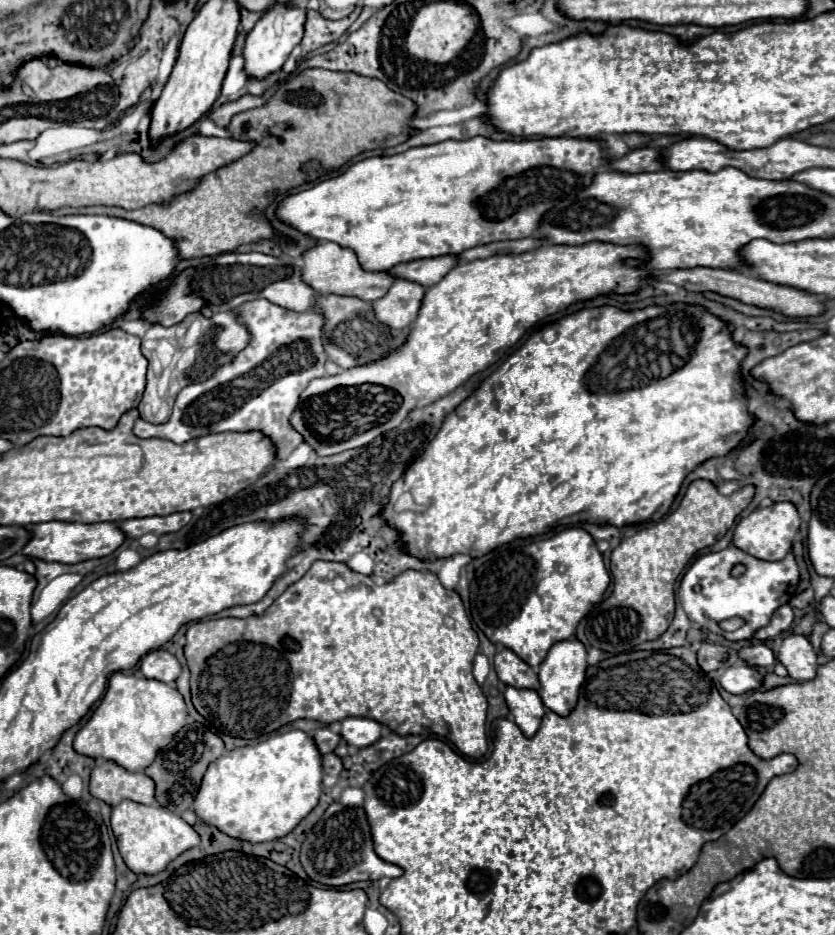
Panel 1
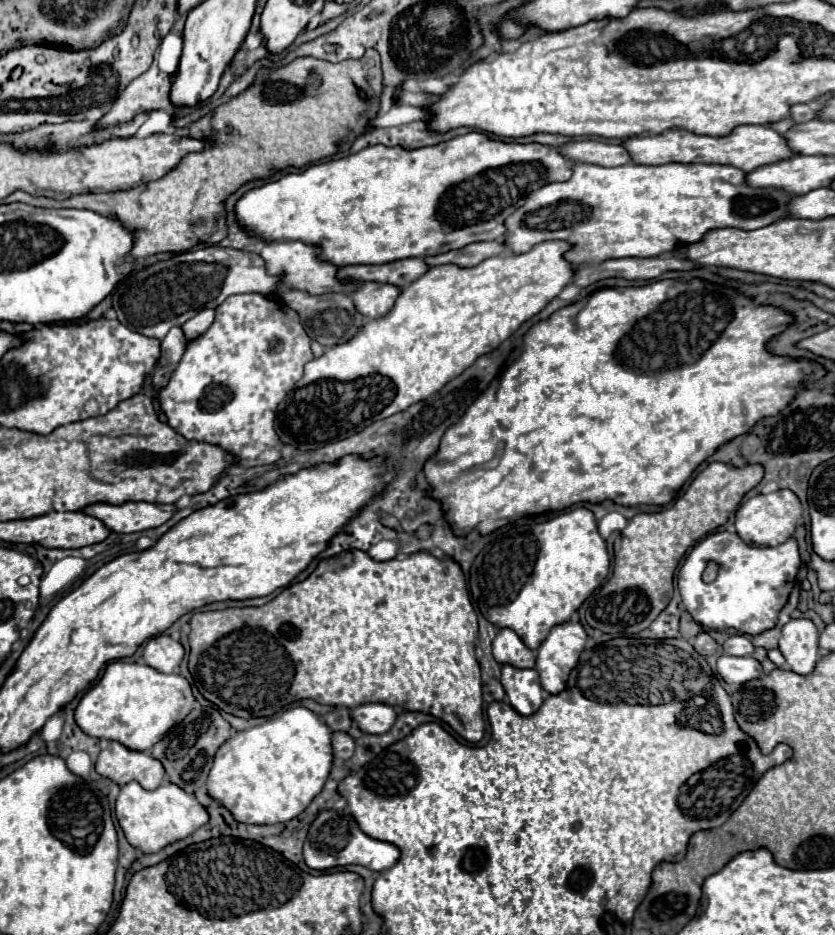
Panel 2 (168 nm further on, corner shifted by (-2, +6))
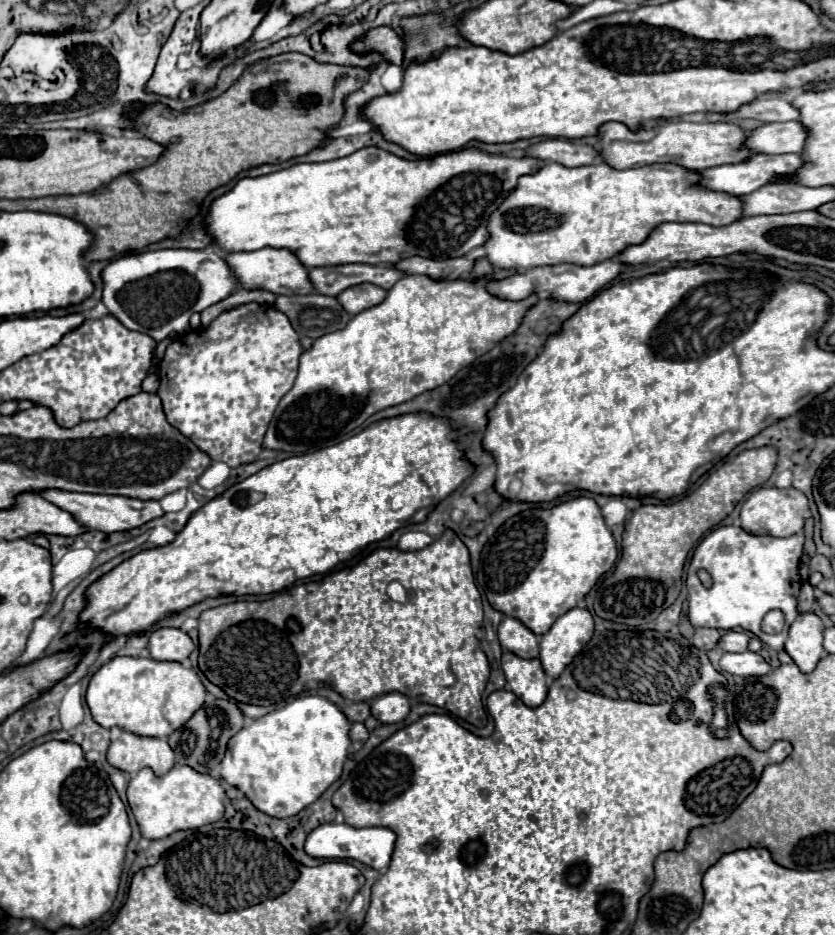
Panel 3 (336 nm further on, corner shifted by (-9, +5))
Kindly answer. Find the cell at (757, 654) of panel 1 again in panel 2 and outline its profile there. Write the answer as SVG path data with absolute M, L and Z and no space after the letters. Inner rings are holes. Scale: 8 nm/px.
M729 636L723 642L723 650L725 650L725 654L731 654L731 656L749 656L749 654L753 654L755 646L751 644L751 640L747 636Z

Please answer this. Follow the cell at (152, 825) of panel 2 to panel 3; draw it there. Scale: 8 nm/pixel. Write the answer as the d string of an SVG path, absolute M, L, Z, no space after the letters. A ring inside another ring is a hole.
M176 765L162 777L156 777L150 769L142 769L128 783L128 805L132 815L136 817L140 835L144 839L158 841L176 831L198 829L222 819L224 789L220 779L198 775L196 771L190 771L190 767Z

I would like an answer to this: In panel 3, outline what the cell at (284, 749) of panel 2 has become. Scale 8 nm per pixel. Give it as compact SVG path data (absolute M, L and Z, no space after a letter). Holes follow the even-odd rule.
M296 697L286 707L252 721L230 739L220 779L244 793L258 811L278 819L294 817L342 775L350 747L348 729L346 715L328 699Z

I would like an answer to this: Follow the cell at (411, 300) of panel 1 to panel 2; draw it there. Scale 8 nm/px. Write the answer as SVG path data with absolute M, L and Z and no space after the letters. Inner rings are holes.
M365 282L359 288L351 292L351 298L355 302L355 308L365 318L379 318L391 310L395 304L395 298L399 296L397 286L387 286L379 282Z

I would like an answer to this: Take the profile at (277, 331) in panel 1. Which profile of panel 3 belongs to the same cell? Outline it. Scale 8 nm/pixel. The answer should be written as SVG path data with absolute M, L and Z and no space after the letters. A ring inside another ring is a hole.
M246 303L226 309L206 329L180 335L174 343L168 345L158 371L158 397L164 399L164 413L168 423L176 427L182 435L186 435L202 451L206 451L212 461L228 463L228 467L258 461L264 449L262 441L268 423L280 399L292 389L296 381L302 353L304 349L300 345L300 335L290 325L290 319L276 307Z

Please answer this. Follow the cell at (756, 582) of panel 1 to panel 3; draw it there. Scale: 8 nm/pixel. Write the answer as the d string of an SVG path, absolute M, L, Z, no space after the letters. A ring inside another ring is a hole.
M722 525L712 529L696 547L690 567L688 567L688 619L694 627L712 629L736 629L742 627L776 651L784 649L786 633L790 623L798 617L796 599L800 593L800 559L804 547L804 533L774 539L760 537L742 531L738 525ZM704 569L712 577L712 587L706 589L698 579L698 571ZM772 609L780 609L786 617L786 625L780 635L768 635L762 631L760 623L764 615Z

